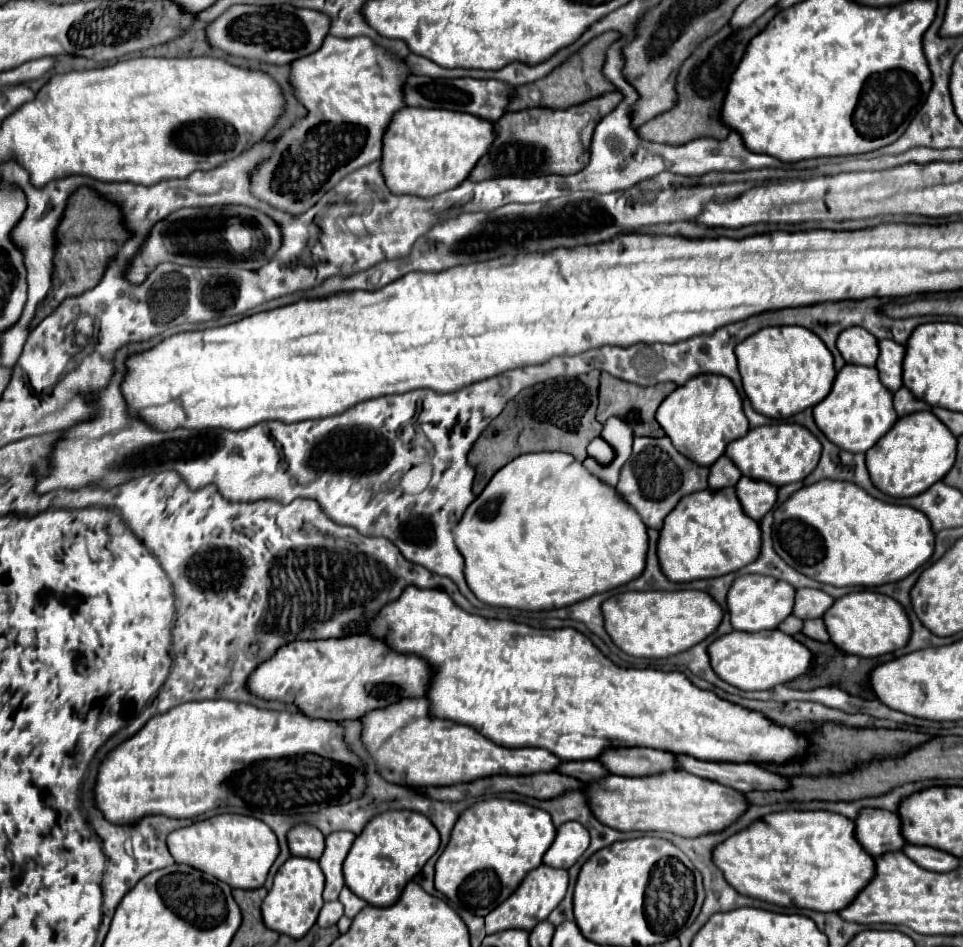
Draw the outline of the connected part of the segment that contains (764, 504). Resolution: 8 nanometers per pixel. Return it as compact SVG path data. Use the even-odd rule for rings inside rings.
M742 477L736 485L738 499L744 507L744 513L754 521L760 521L778 499L778 489L766 481L754 481L750 477Z

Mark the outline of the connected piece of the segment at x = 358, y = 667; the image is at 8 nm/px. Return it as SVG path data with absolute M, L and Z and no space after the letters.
M368 635L338 639L292 641L260 663L246 681L246 689L266 701L294 703L310 719L358 719L366 709L382 709L402 697L424 697L430 667L414 655L400 655Z

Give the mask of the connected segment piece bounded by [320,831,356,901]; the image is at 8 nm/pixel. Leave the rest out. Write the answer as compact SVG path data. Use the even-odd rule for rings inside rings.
M334 831L326 837L326 851L320 857L320 867L326 875L326 889L324 889L324 901L336 901L342 887L342 863L354 843L356 835L350 831Z

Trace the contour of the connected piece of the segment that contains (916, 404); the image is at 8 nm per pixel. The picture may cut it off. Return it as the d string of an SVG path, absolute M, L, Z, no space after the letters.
M902 387L894 393L894 409L896 409L898 417L904 417L904 415L910 415L910 413L916 413L916 411L928 411L930 407L924 401L916 399L910 393L910 389Z

